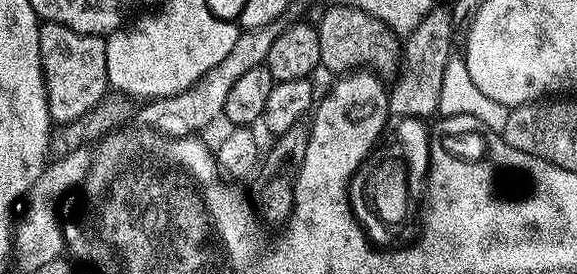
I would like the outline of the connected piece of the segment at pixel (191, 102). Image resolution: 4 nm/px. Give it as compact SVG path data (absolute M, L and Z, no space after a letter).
M279 23L267 24L261 28L245 28L240 33L238 42L234 42L230 54L214 66L198 82L194 82L185 92L179 92L176 96L163 97L161 108L156 108L152 112L152 124L168 138L177 136L196 136L203 128L208 128L217 119L223 117L226 97L230 94L234 82L242 78L249 70L254 70L254 66L265 63L270 54L270 46L274 46L274 38L278 38L281 25Z

